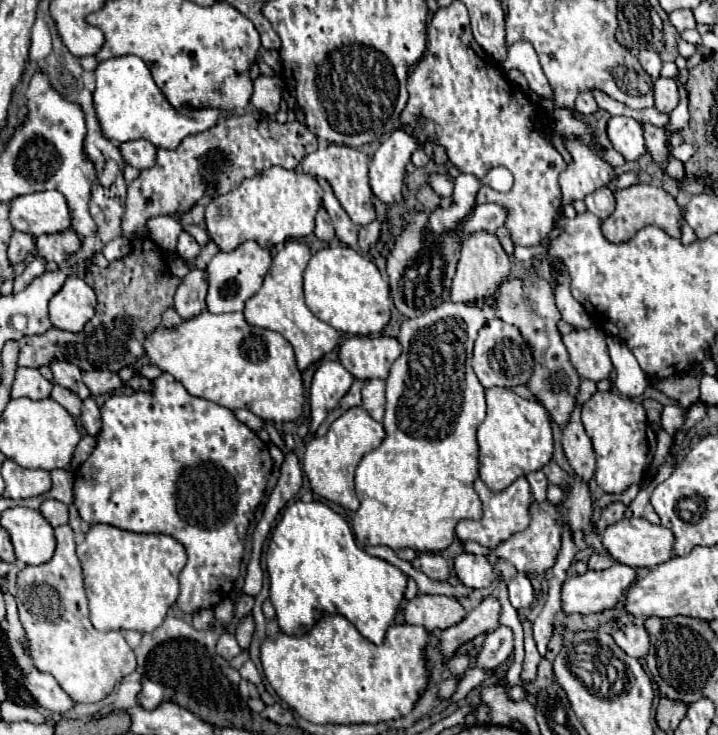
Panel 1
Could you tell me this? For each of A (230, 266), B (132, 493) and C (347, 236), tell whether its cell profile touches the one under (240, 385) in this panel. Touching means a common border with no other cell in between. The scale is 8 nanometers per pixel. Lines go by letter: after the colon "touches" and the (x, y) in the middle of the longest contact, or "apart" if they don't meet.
A: touches (223, 312)
B: touches (196, 395)
C: apart

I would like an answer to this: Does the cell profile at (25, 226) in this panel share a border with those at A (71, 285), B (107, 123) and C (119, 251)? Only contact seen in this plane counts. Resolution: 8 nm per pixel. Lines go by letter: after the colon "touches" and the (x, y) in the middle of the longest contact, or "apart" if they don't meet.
A: apart
B: apart
C: apart

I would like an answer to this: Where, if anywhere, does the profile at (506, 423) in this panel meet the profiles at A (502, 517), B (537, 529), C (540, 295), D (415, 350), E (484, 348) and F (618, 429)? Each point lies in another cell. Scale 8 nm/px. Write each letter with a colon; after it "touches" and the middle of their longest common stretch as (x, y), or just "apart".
A: touches (498, 490)
B: apart
C: touches (544, 408)
D: touches (475, 433)
E: touches (498, 386)
F: apart

